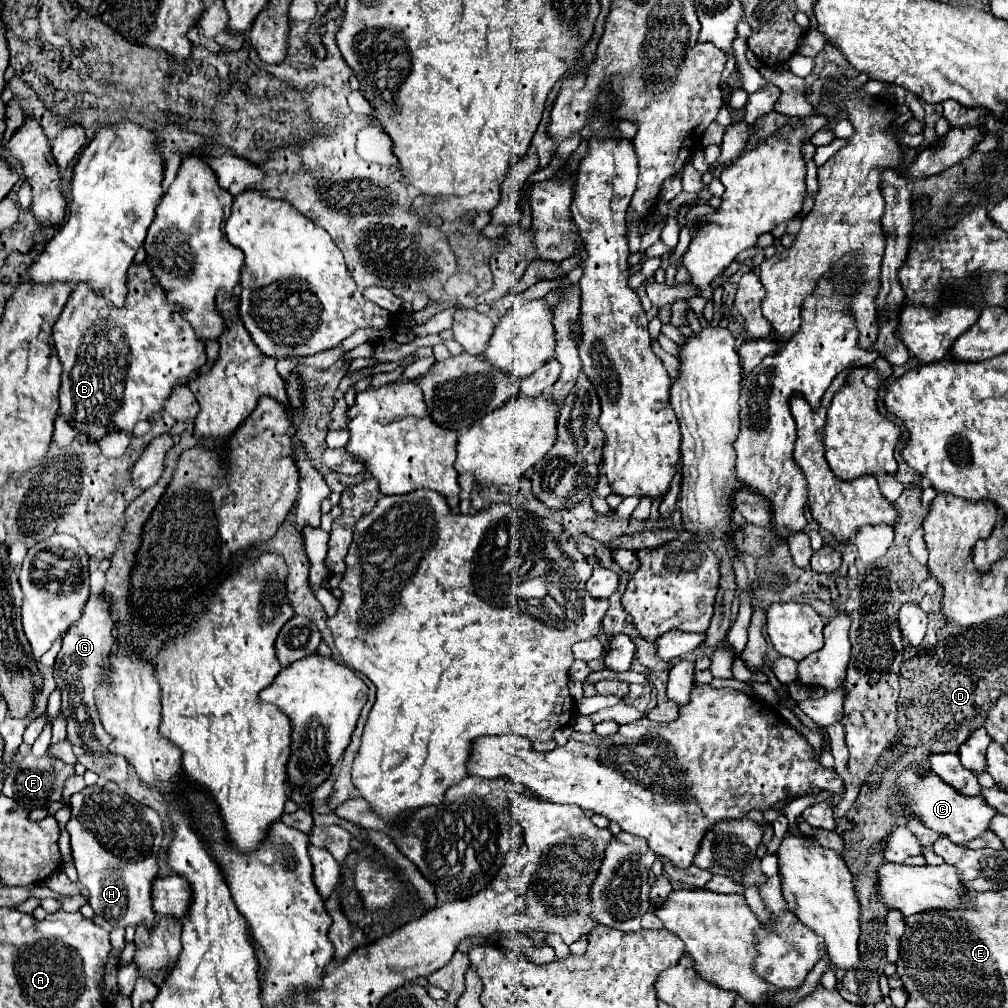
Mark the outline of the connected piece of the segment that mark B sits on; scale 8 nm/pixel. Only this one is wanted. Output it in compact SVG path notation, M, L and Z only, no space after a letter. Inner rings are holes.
M145 262L133 264L129 268L129 292L121 308L111 304L107 306L107 300L95 296L91 286L79 284L53 328L53 340L63 364L59 388L63 418L77 424L95 422L107 430L117 428L133 432L133 426L139 420L149 420L151 414L163 410L165 400L171 396L173 386L179 384L181 378L189 380L189 376L195 376L195 370L201 368L207 360L203 340L197 338L193 326L183 318L181 308L167 300L165 290L161 288L159 280L153 278Z

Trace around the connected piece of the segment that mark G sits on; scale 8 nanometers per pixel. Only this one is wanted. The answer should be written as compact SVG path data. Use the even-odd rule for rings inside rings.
M107 594L89 596L89 600L83 606L81 618L77 620L75 626L71 626L65 632L63 648L55 660L55 680L63 692L61 710L67 718L67 740L77 750L87 754L107 752L107 744L111 744L111 738L107 736L107 732L103 732L103 726L99 724L99 714L95 712L95 696L93 696L93 690L97 688L97 680L103 672L105 658L115 642L111 634L113 620L109 608L111 608L111 598Z

